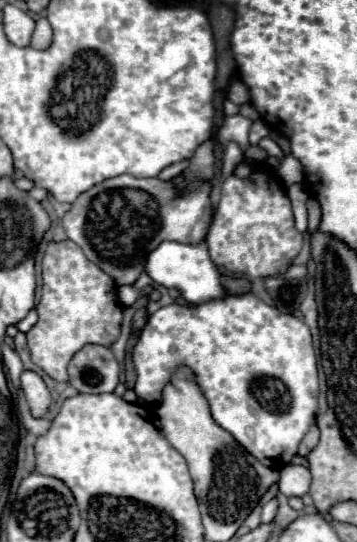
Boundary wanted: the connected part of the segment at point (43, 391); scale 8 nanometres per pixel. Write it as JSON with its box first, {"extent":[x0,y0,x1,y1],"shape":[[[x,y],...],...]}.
{"extent":[20,371,52,417],"shape":[[[24,371],[20,381],[22,381],[22,389],[24,389],[24,395],[26,395],[26,401],[30,405],[32,415],[34,417],[44,417],[48,407],[50,407],[50,401],[52,401],[46,383],[34,371]]]}

